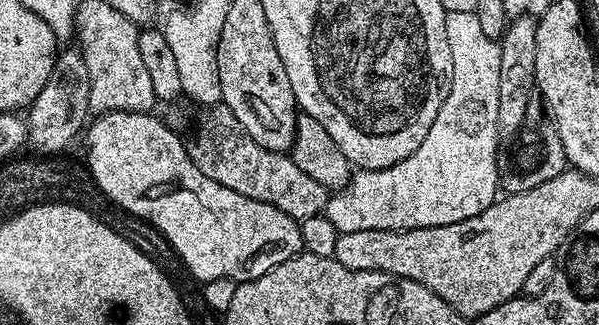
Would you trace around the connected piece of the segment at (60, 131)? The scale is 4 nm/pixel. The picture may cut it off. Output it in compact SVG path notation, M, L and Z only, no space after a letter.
M62 49L53 59L53 71L39 96L27 110L27 146L30 151L41 156L57 156L73 142L73 137L80 135L86 129L87 119L90 117L89 108L89 77L87 76L87 64L83 64L83 56L80 49Z

